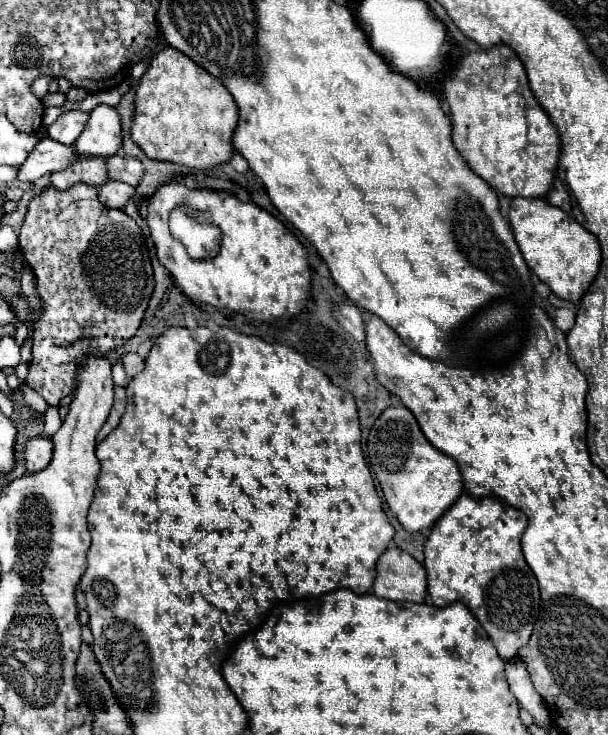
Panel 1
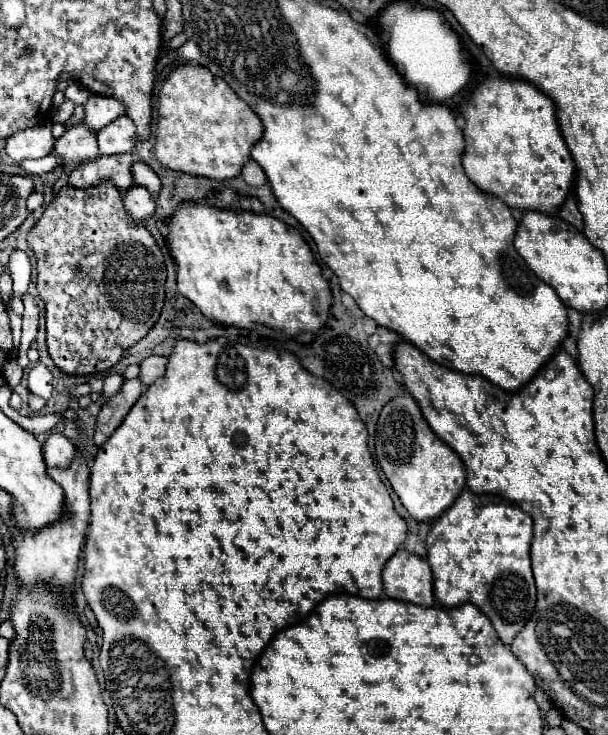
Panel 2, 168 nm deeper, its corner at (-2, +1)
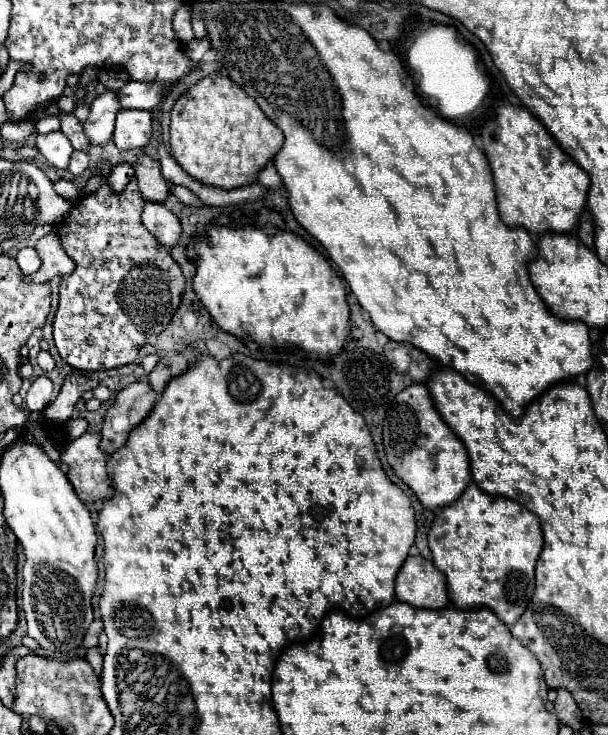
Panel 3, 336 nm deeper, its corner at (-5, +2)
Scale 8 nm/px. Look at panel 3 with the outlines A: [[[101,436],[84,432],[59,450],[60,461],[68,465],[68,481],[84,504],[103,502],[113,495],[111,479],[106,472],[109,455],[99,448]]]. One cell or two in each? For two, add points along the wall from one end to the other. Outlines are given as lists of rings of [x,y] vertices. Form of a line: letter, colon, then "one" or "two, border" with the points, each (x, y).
A: one

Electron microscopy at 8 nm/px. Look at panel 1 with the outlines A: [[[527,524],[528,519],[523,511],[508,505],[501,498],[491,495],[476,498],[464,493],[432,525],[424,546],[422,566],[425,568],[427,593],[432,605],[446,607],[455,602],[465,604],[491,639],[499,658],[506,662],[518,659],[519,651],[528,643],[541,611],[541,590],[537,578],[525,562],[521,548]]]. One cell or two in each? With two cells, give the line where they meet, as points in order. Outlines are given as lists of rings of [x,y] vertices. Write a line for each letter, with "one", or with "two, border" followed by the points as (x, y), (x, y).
A: one

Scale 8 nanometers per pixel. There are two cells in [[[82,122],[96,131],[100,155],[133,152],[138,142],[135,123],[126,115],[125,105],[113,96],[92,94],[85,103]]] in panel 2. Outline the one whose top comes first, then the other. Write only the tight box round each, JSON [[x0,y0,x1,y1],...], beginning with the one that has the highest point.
[[82,94,126,131],[96,115,138,155]]

